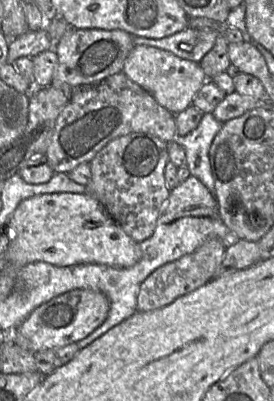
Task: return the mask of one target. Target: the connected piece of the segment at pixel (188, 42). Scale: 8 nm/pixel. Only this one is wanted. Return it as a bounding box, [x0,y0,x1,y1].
[133,26,222,63]

